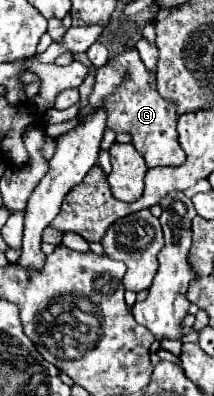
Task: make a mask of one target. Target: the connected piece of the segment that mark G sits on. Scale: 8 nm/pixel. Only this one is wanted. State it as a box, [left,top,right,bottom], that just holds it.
[82,49,186,167]

